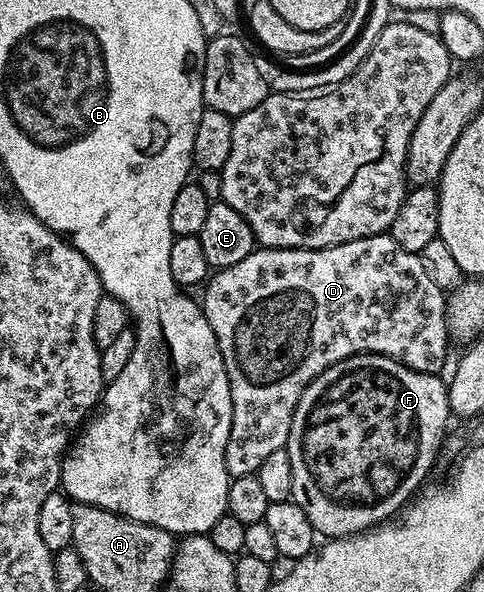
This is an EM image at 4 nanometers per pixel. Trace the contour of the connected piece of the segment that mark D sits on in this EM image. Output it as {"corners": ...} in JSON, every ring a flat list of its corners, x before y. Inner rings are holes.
{"corners":[[388,232,367,236,359,240,347,240,347,244,335,244,331,248,319,248,318,250,296,250,295,248,254,248,239,264,231,264,227,268,216,271,204,283,205,302,203,309,207,320,211,324,211,332,215,332,215,340,219,344,219,352,223,356,223,364,227,368,227,380,231,384,231,434,227,436,227,450,225,463,227,472,233,478,244,474,256,474,257,470,271,456,271,452,284,450,285,441,289,439,291,428,291,416,295,412,295,404,299,404,299,396,327,368,331,368,336,362,347,360,356,354,382,354,402,362,407,368,418,370,424,374,440,375,445,366,445,357,449,354,451,339,449,337,449,325,445,320,446,291,439,288,427,277,423,268,423,260,420,254,412,254,399,244]]}

